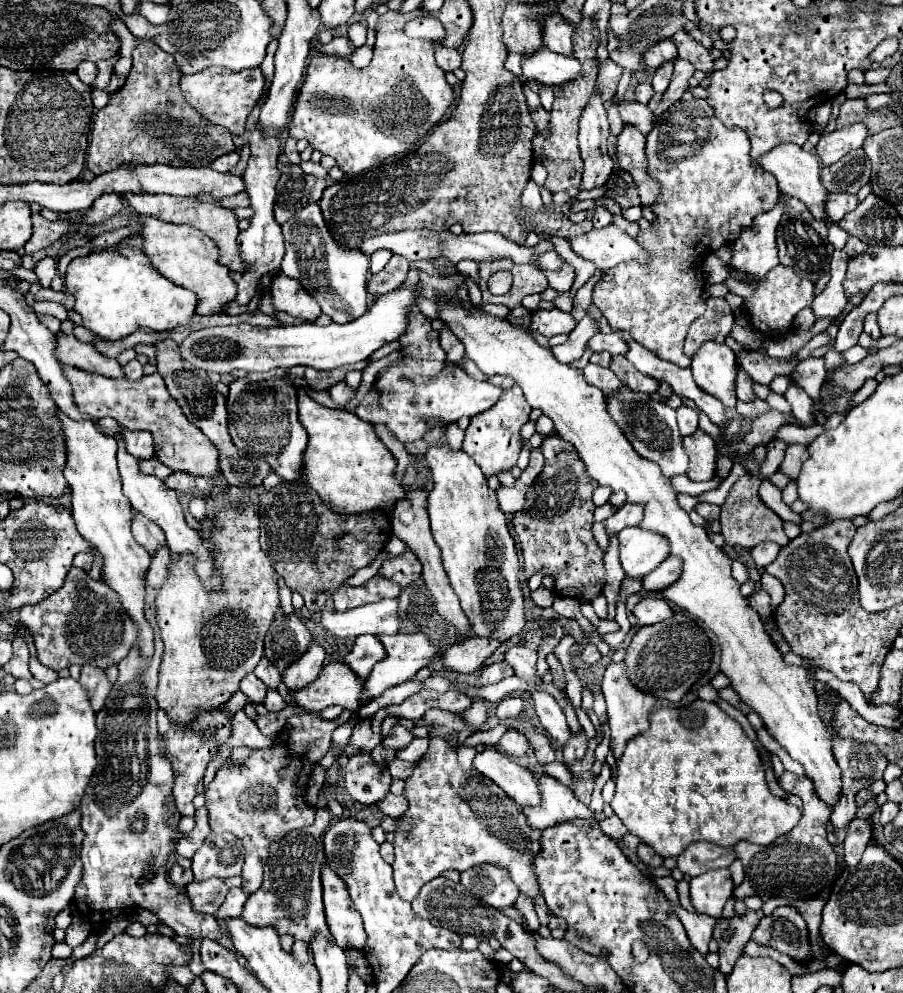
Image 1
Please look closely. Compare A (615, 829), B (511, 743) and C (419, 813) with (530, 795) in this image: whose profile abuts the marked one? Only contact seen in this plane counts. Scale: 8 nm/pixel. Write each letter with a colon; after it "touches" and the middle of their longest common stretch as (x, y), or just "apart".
A: apart
B: touches (503, 752)
C: touches (498, 786)

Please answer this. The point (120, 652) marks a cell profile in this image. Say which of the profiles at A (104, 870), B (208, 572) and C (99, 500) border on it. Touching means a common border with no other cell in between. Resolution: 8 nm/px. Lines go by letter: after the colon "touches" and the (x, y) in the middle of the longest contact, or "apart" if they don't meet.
A: touches (126, 655)
B: apart
C: touches (123, 607)

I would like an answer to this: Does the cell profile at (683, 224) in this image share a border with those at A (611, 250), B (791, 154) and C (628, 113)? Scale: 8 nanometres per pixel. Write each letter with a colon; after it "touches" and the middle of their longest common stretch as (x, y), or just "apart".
A: touches (633, 259)
B: touches (773, 177)
C: touches (651, 128)

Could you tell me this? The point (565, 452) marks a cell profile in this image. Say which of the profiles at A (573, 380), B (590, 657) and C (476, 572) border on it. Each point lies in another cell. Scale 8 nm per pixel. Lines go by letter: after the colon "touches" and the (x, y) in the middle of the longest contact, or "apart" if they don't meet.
A: touches (579, 457)
B: apart
C: touches (517, 545)

